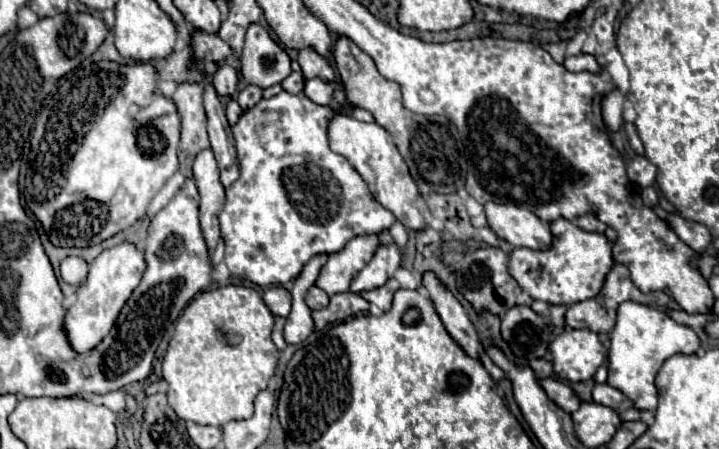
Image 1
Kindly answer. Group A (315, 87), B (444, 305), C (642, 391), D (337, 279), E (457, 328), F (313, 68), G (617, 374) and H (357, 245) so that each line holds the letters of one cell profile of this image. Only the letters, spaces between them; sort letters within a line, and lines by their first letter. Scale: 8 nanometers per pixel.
A
B E
C G
D H
F

